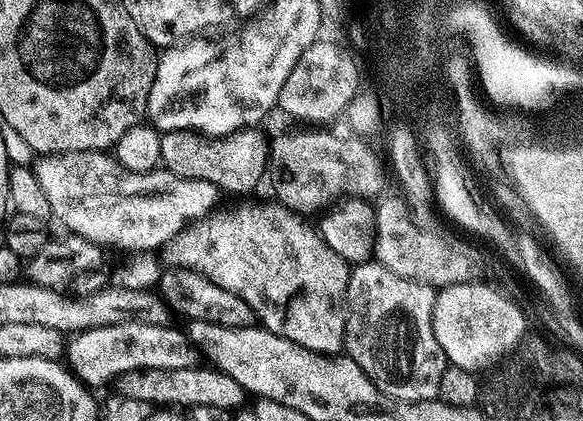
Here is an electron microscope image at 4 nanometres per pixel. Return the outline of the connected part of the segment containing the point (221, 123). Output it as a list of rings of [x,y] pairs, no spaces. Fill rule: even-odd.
[[[207,36],[192,37],[182,44],[164,49],[159,54],[153,88],[149,92],[146,121],[160,132],[193,130],[208,136],[222,136],[231,134],[234,130],[258,127],[259,121],[271,109],[273,111],[276,109],[281,88],[285,84],[285,80],[289,80],[289,72],[293,72],[297,60],[301,60],[301,56],[305,52],[305,44],[289,46],[289,48],[295,48],[291,52],[279,50],[281,46],[273,44],[269,48],[271,50],[269,54],[265,52],[263,56],[253,56],[255,54],[255,50],[253,50],[253,52],[249,52],[251,56],[247,56],[245,60],[239,60],[241,56],[235,56],[235,52],[233,52],[233,56],[225,56],[225,43],[222,40],[210,42],[209,39],[203,37]]]

